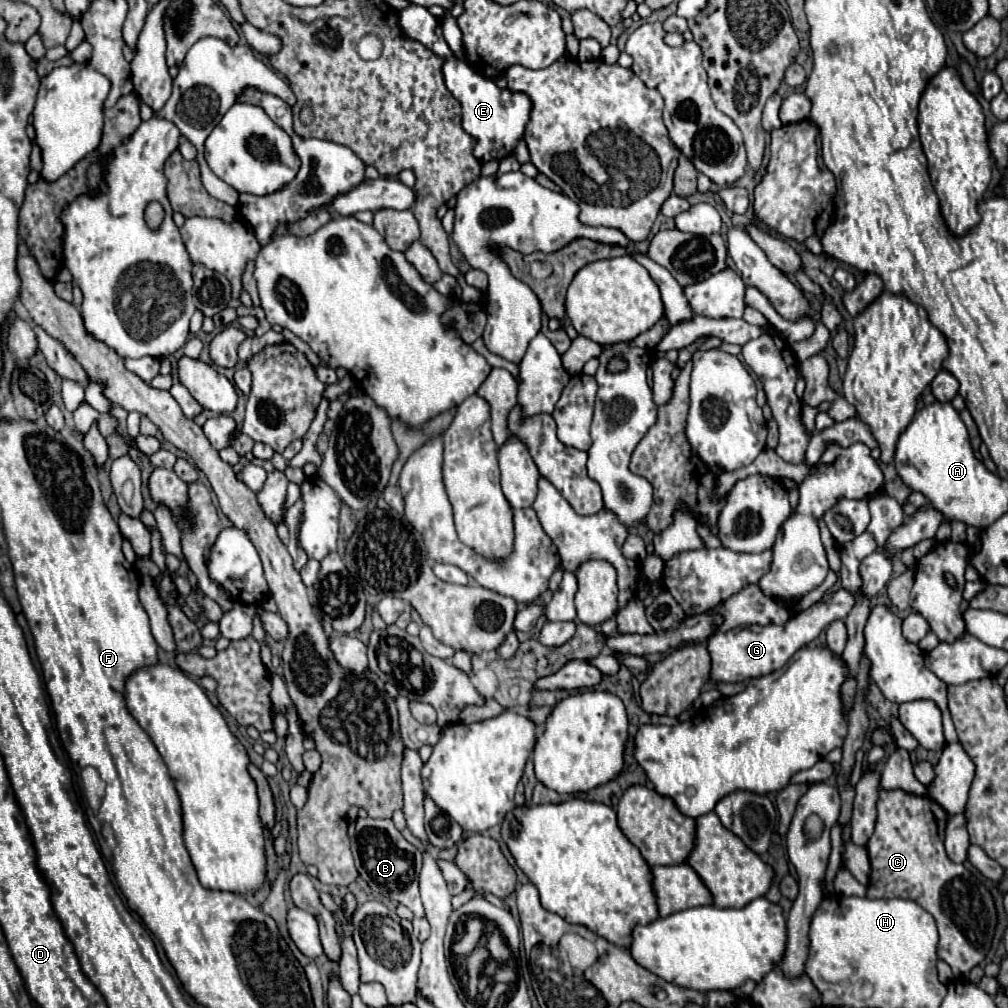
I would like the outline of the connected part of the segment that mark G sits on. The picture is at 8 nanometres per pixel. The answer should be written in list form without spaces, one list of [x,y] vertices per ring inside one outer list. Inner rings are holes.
[[[840,589],[836,593],[826,593],[822,601],[814,603],[810,609],[794,615],[786,625],[770,625],[762,629],[752,627],[736,627],[730,631],[718,631],[708,639],[708,651],[712,657],[712,679],[714,681],[746,681],[750,677],[768,675],[768,671],[780,669],[800,647],[814,641],[824,627],[828,627],[834,619],[844,619],[852,609],[852,595]]]

